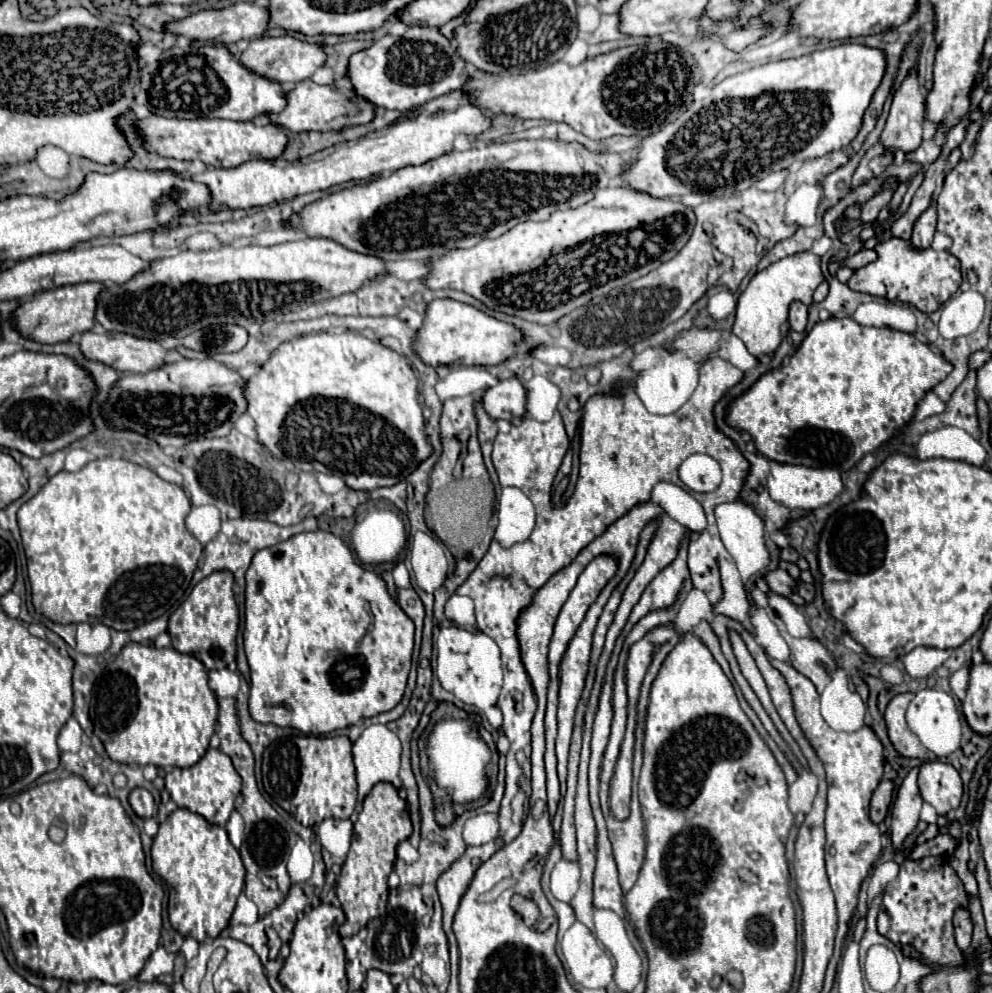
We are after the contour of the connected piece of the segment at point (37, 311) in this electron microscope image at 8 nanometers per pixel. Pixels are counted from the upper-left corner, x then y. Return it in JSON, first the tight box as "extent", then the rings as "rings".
{"extent":[17,284,103,344],"rings":[[[71,284],[63,288],[53,288],[47,292],[41,292],[17,308],[17,324],[23,336],[43,342],[43,344],[57,344],[67,342],[73,336],[81,336],[83,332],[89,332],[95,326],[95,308],[97,308],[97,296],[103,292],[103,284]]]}

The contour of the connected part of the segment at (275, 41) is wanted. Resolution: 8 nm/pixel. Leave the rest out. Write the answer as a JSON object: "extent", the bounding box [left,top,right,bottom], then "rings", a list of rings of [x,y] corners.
{"extent":[241,36,327,91],"rings":[[[261,36],[261,38],[255,38],[249,42],[249,48],[243,52],[241,62],[253,72],[257,72],[269,80],[281,82],[283,90],[290,91],[295,88],[297,82],[309,80],[321,66],[325,66],[327,52],[321,44],[309,44],[309,42],[303,42],[293,36],[279,36],[279,38]]]}

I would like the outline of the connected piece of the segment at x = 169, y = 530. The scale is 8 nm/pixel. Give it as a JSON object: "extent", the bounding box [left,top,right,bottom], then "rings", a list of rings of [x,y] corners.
{"extent":[17,458,203,630],"rings":[[[101,458],[101,460],[89,462],[79,472],[65,472],[63,470],[63,472],[55,474],[17,512],[22,544],[25,546],[25,556],[27,556],[27,572],[29,572],[31,596],[33,596],[35,610],[39,614],[43,614],[45,618],[49,618],[53,622],[59,622],[59,624],[79,624],[79,622],[87,622],[87,620],[97,620],[101,624],[107,624],[113,630],[133,630],[137,626],[143,626],[143,624],[151,622],[151,614],[153,614],[153,620],[155,620],[155,618],[163,616],[165,612],[171,612],[183,600],[185,590],[191,584],[191,576],[193,576],[193,572],[197,568],[197,562],[201,558],[201,552],[203,552],[203,546],[185,528],[185,516],[189,514],[189,508],[191,508],[189,498],[179,486],[161,480],[153,470],[131,464],[125,458]]]}

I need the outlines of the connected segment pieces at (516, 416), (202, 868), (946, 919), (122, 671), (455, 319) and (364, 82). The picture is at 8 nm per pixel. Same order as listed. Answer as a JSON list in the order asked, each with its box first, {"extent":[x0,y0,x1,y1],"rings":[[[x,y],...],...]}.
[{"extent":[483,378,527,422],"rings":[[[517,378],[499,380],[499,384],[491,386],[483,394],[483,408],[495,420],[515,422],[521,420],[525,414],[527,404],[527,390]]]},{"extent":[151,808,245,942],"rings":[[[177,808],[159,824],[159,832],[153,838],[151,848],[153,872],[159,874],[171,886],[169,892],[169,920],[171,926],[197,942],[205,942],[205,936],[217,938],[231,920],[237,896],[243,892],[245,868],[239,850],[229,842],[223,826],[207,822],[203,816],[185,808]]]},{"extent":[877,856,969,968],"rings":[[[949,856],[905,860],[899,868],[899,876],[885,888],[883,904],[877,916],[877,930],[895,946],[913,946],[935,966],[947,964],[947,968],[955,968],[959,966],[959,958],[963,958],[963,952],[955,944],[951,924],[955,908],[969,908],[969,896],[961,878],[951,868]]]},{"extent":[91,642,217,768],"rings":[[[131,642],[123,646],[115,660],[111,660],[99,676],[91,700],[91,722],[97,738],[103,742],[111,760],[123,764],[155,764],[159,768],[179,766],[187,768],[199,762],[209,748],[209,738],[217,722],[217,698],[209,688],[207,668],[193,656],[175,652],[175,648],[155,648],[151,644]]]},{"extent":[415,300,523,366],"rings":[[[433,300],[427,304],[423,328],[417,334],[415,352],[429,366],[495,366],[517,354],[523,332],[497,320],[475,306],[457,300]]]},{"extent":[347,26,469,112],"rings":[[[411,26],[403,36],[383,36],[365,52],[353,54],[347,76],[355,92],[365,100],[381,108],[407,112],[463,88],[469,74],[465,60],[437,28]]]}]

